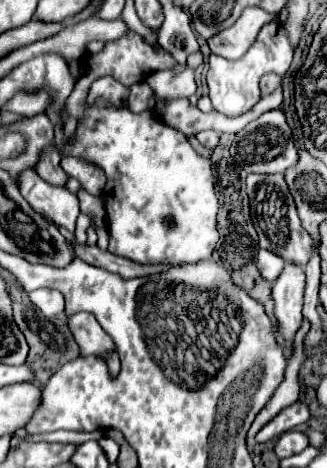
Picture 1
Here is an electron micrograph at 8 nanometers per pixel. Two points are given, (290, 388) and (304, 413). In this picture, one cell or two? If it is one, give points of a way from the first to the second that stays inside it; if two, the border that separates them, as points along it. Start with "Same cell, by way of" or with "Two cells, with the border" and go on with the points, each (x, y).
Two cells, with the border (254, 440), (256, 434), (272, 418), (275, 418), (284, 408), (299, 401)

